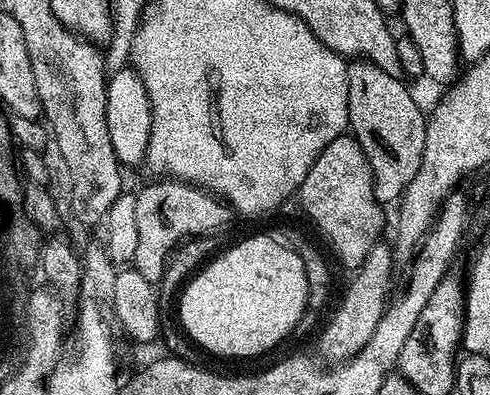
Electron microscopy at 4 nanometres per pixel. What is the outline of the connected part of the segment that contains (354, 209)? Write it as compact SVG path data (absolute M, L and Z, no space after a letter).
M353 135L337 136L332 142L328 142L328 146L324 146L320 158L312 162L308 178L304 178L301 196L303 210L326 235L339 262L349 270L357 270L374 244L379 243L384 208L374 193L374 175L368 166L368 158Z

